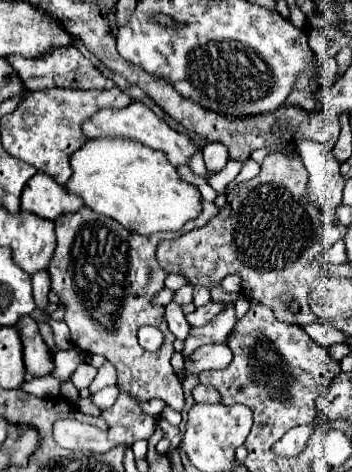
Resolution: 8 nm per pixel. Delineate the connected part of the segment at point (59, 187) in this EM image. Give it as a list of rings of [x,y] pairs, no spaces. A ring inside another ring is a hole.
[[[37,172],[23,190],[21,210],[39,214],[41,218],[55,220],[57,216],[71,214],[83,206],[79,194],[69,192],[63,184],[57,184],[53,176]]]

